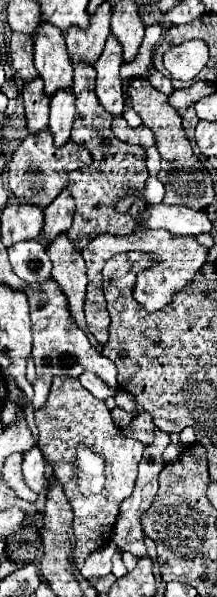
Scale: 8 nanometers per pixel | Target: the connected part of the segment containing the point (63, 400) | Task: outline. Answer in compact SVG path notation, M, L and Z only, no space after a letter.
M55 376L49 398L43 410L35 410L35 424L39 428L39 448L45 460L53 466L57 480L65 488L75 520L75 566L81 568L87 554L109 544L115 518L121 502L133 492L137 480L137 464L141 462L145 446L137 440L127 440L113 424L111 412L103 400L87 394L81 382L71 376Z

